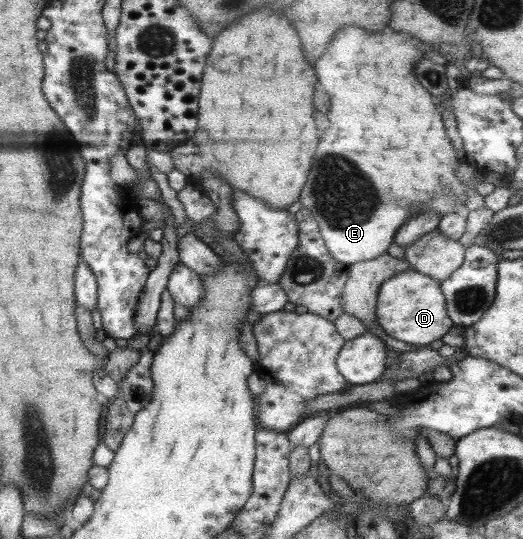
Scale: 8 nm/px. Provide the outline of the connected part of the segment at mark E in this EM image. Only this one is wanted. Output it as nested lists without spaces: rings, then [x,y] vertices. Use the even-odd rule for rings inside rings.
[[[343,26],[333,34],[333,38],[327,44],[325,52],[313,64],[315,74],[317,74],[317,82],[323,86],[325,94],[331,100],[329,102],[329,112],[327,112],[329,124],[319,135],[318,145],[311,161],[310,172],[307,173],[298,202],[313,215],[325,248],[329,251],[330,256],[341,264],[350,266],[356,262],[371,260],[378,257],[379,254],[385,253],[389,244],[393,242],[396,228],[399,228],[399,225],[402,225],[403,221],[415,211],[431,209],[441,216],[448,212],[457,212],[454,206],[457,203],[461,204],[462,202],[463,206],[465,206],[466,196],[464,194],[465,188],[462,185],[463,182],[458,181],[453,173],[453,170],[461,161],[455,159],[455,149],[449,143],[447,135],[445,135],[441,115],[435,109],[431,95],[427,94],[427,90],[422,86],[419,86],[414,73],[414,66],[422,59],[423,53],[432,48],[433,46],[430,44],[414,36],[409,36],[409,34],[399,34],[399,32],[389,32],[389,34],[377,32],[377,34],[373,34],[373,32],[365,32],[365,30],[357,28],[357,26]]]

